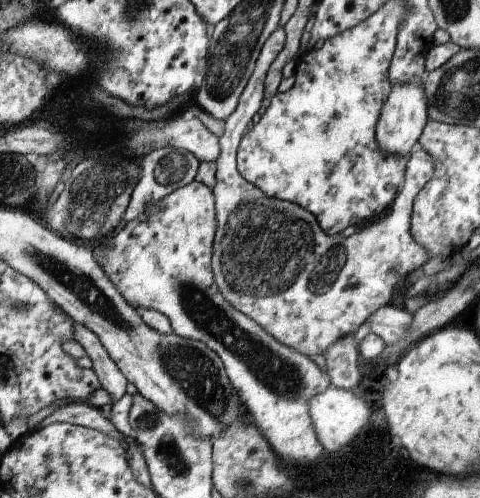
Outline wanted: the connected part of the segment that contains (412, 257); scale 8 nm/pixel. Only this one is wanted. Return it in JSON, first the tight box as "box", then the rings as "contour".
{"box":[212,27,435,355],"contour":[[[284,27],[270,34],[258,56],[253,74],[240,94],[235,112],[225,120],[225,133],[220,138],[221,155],[215,161],[216,185],[213,187],[217,208],[217,233],[213,245],[212,268],[221,294],[244,315],[256,320],[270,335],[301,354],[324,355],[341,337],[356,333],[362,323],[377,309],[390,304],[402,279],[424,265],[430,258],[425,247],[410,233],[413,201],[418,192],[432,179],[435,163],[424,149],[410,153],[407,159],[405,178],[389,215],[370,223],[350,237],[342,234],[331,236],[318,223],[313,212],[298,204],[267,196],[261,188],[251,184],[237,167],[237,149],[244,129],[251,125],[254,115],[262,107],[264,82],[270,65],[282,51],[287,40]]]}

